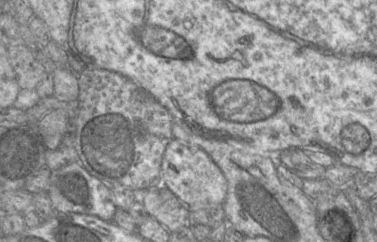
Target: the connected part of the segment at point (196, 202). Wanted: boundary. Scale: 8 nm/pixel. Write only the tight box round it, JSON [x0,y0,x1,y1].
[161,138,228,211]

